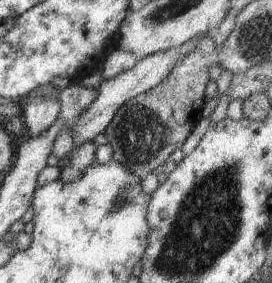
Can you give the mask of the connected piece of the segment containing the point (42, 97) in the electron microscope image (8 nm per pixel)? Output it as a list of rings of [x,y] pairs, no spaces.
[[[52,84],[38,87],[26,96],[28,98],[23,106],[23,123],[30,137],[38,137],[54,125],[60,115],[61,105]]]

